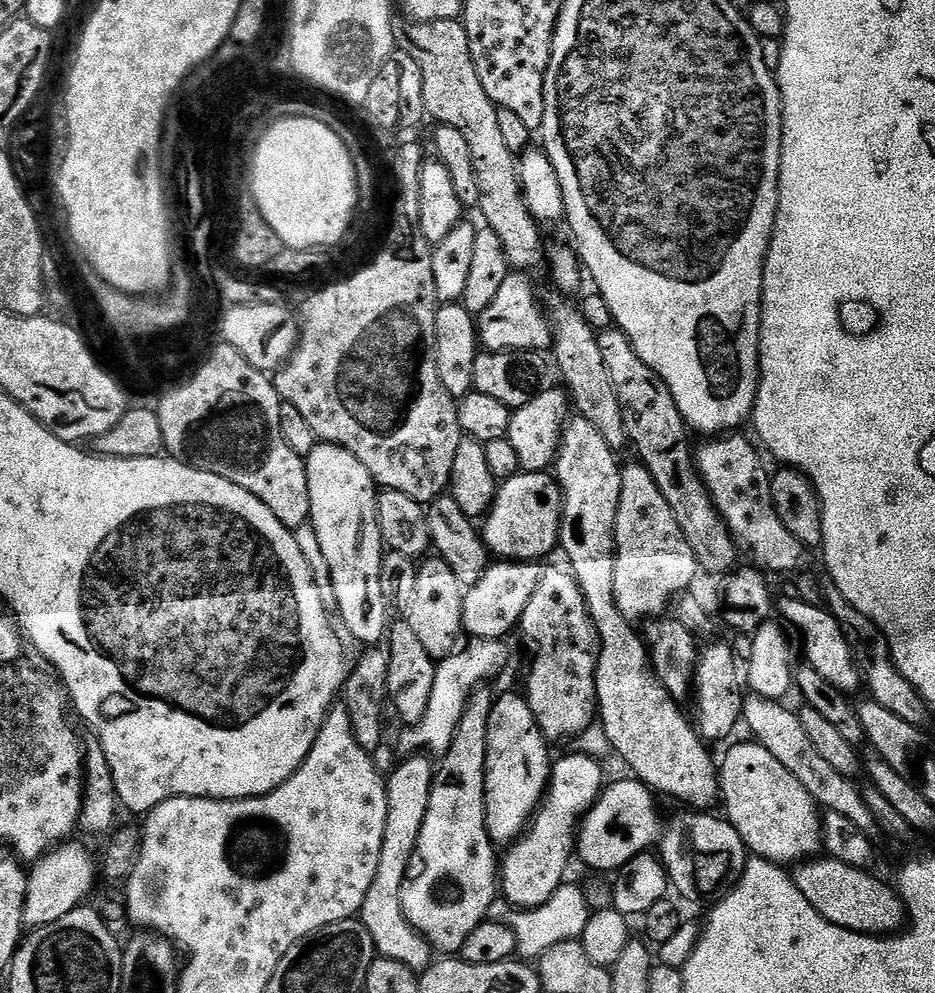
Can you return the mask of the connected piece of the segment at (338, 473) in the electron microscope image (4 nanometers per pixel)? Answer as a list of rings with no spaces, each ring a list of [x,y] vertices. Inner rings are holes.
[[[317,443],[306,463],[312,507],[310,523],[332,574],[339,619],[350,630],[353,641],[361,640],[364,646],[379,645],[390,624],[390,606],[382,594],[386,545],[378,526],[376,480],[350,450],[338,444]]]

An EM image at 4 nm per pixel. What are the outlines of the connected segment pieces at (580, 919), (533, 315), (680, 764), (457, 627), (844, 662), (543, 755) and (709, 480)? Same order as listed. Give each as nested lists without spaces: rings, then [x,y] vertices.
[[[565,882],[558,891],[542,906],[527,910],[513,910],[503,899],[496,899],[488,911],[493,921],[505,924],[514,934],[516,951],[525,961],[535,961],[550,946],[558,946],[558,942],[580,940],[586,930],[586,922],[590,915],[588,896],[576,884]]]
[[[515,270],[509,271],[506,282],[498,290],[494,302],[486,310],[482,310],[476,316],[476,335],[479,343],[490,352],[535,352],[543,353],[552,348],[552,332],[548,327],[548,318],[538,299],[538,292],[532,289],[532,284],[528,281],[529,277],[523,272]]]
[[[577,415],[575,418],[569,419],[564,425],[563,432],[560,438],[560,448],[556,452],[554,463],[554,475],[556,483],[560,485],[560,494],[564,497],[564,512],[560,516],[560,543],[559,547],[564,548],[564,552],[568,555],[567,567],[570,569],[573,576],[576,577],[578,586],[584,595],[584,601],[588,607],[590,618],[596,627],[596,638],[598,641],[598,655],[596,657],[596,702],[598,705],[598,720],[604,729],[606,738],[608,739],[609,749],[613,753],[624,759],[624,764],[629,768],[631,775],[637,780],[641,780],[648,788],[651,788],[653,793],[659,794],[661,797],[673,796],[676,800],[681,800],[684,804],[689,804],[689,809],[692,810],[708,810],[712,803],[717,803],[720,796],[720,778],[718,775],[717,761],[712,761],[712,756],[708,753],[709,745],[702,739],[699,731],[694,727],[693,721],[684,717],[684,712],[681,705],[673,696],[666,690],[666,686],[662,686],[662,682],[658,679],[655,672],[652,670],[652,657],[648,655],[648,645],[644,642],[644,637],[639,631],[636,632],[633,625],[620,614],[616,603],[614,602],[614,588],[612,582],[614,580],[614,566],[616,565],[616,519],[618,518],[618,502],[622,494],[622,467],[617,453],[613,452],[610,446],[606,446],[606,440],[602,438],[602,434],[598,434],[598,430],[594,430],[594,426],[590,426],[590,422],[586,422],[586,418]]]
[[[433,558],[425,559],[416,569],[414,578],[414,598],[406,609],[406,623],[414,634],[418,634],[426,654],[434,661],[444,660],[458,648],[456,639],[462,636],[464,623],[462,622],[462,606],[464,605],[465,589],[454,578],[454,570],[445,560]]]
[[[793,596],[793,598],[779,599],[778,614],[788,622],[787,627],[800,636],[805,660],[807,665],[816,670],[820,676],[843,694],[851,694],[857,687],[861,687],[860,672],[856,668],[855,658],[852,656],[852,648],[848,645],[847,634],[843,632],[842,626],[830,611],[821,605],[810,605],[803,599]]]
[[[516,692],[497,695],[492,702],[492,713],[488,719],[486,738],[486,770],[484,771],[484,817],[486,830],[497,849],[507,850],[524,835],[540,802],[548,791],[548,777],[552,775],[553,757],[548,757],[549,741],[540,732],[538,722],[530,710],[527,699]]]
[[[720,434],[705,439],[708,441],[694,452],[696,471],[728,527],[729,536],[736,541],[737,549],[743,555],[745,552],[753,560],[749,561],[765,573],[796,572],[807,566],[809,549],[782,526],[772,505],[770,472],[760,461],[757,445],[736,435],[740,434]]]

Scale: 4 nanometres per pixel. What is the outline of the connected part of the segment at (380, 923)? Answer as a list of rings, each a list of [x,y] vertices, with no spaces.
[[[424,754],[409,755],[407,758],[404,758],[406,760],[402,761],[393,770],[392,777],[390,775],[387,777],[388,813],[386,814],[386,834],[382,842],[382,858],[378,858],[378,874],[374,874],[374,882],[370,882],[370,891],[366,894],[366,902],[362,902],[358,913],[360,923],[366,926],[366,930],[370,930],[370,938],[374,938],[374,946],[377,953],[386,959],[400,962],[417,974],[423,972],[429,964],[433,963],[434,949],[429,946],[428,939],[421,932],[416,932],[414,926],[410,926],[410,922],[402,910],[402,890],[410,876],[408,867],[414,864],[414,857],[418,852],[422,822],[426,818],[426,810],[428,809],[430,794],[432,793],[434,764],[431,764],[427,758],[429,759]]]

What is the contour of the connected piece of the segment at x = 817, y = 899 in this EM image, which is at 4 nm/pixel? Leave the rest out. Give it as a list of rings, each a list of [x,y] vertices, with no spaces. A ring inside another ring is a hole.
[[[812,858],[795,869],[794,879],[802,898],[839,928],[860,932],[863,936],[887,936],[901,931],[906,909],[895,887],[871,876],[871,871],[846,866],[831,858]]]

